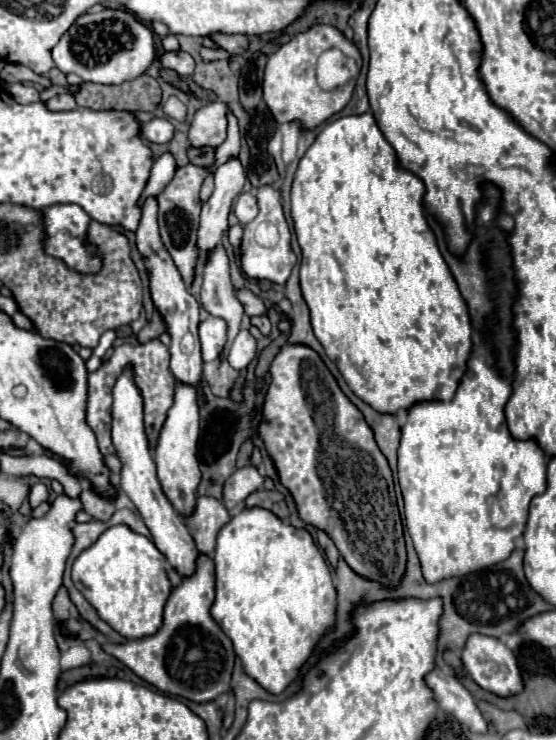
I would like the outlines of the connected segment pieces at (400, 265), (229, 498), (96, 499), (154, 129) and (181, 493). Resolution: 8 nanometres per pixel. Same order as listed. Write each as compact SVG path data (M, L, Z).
M370 112L362 116L344 116L332 124L326 124L324 130L318 134L316 142L308 148L308 152L300 160L294 182L292 182L292 220L294 220L298 244L302 248L300 288L310 308L310 322L312 322L314 334L324 346L328 358L336 362L350 390L380 414L396 414L400 408L408 410L418 402L450 400L458 390L460 378L464 376L470 354L472 354L472 324L468 316L468 306L464 298L460 296L458 286L438 250L432 230L428 228L424 206L422 206L422 196L424 196L422 180L398 166L394 148L386 142L386 138L378 130L374 116Z
M246 466L236 470L222 488L224 494L224 506L228 510L234 510L236 506L242 504L242 500L246 500L246 496L250 496L254 490L258 490L262 486L264 478L258 474L258 470L254 466Z
M90 488L82 490L80 494L80 502L82 502L82 510L86 514L90 514L94 520L100 520L100 522L108 522L114 514L114 502L112 500L106 500L102 496L98 496L96 492L92 492Z
M154 118L142 126L142 138L146 142L166 144L174 138L174 126L166 118Z
M176 384L176 396L174 406L168 410L166 426L162 428L162 434L158 438L158 446L154 452L154 462L158 468L158 480L162 484L162 490L170 504L176 508L178 514L184 518L194 512L196 506L196 492L202 480L202 472L198 468L196 448L200 438L200 426L198 426L198 392L192 386Z

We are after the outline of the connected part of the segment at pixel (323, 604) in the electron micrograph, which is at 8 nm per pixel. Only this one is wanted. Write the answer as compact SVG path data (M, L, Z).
M244 508L220 530L216 550L216 600L212 616L232 640L244 672L270 694L282 694L312 656L320 638L336 626L336 588L324 556L304 528L284 524L270 510Z

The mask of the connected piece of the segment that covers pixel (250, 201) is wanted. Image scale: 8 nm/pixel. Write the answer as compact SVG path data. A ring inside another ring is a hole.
M242 192L238 198L236 198L236 204L234 204L234 214L238 216L240 224L248 224L256 218L258 214L258 204L256 204L256 198L248 192Z

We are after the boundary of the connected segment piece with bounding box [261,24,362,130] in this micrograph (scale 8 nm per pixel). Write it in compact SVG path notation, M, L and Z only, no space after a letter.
M318 24L318 26L310 28L308 32L296 34L288 44L280 46L278 52L274 52L268 58L261 84L263 100L278 124L300 122L302 130L314 130L316 126L326 122L332 114L338 114L348 104L348 100L354 92L354 84L344 84L344 86L328 92L328 90L320 88L320 84L316 82L318 56L328 48L338 48L344 56L350 56L354 60L362 60L354 42L350 42L334 26L324 26L324 24Z

